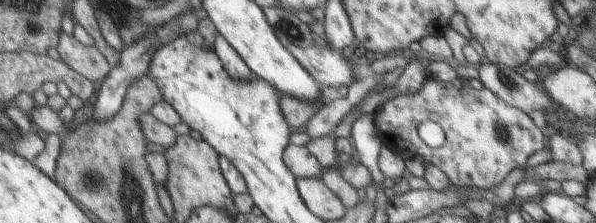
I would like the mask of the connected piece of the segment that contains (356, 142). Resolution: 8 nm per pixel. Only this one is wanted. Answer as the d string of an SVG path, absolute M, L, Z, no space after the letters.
M363 113L351 124L350 139L355 151L355 158L368 169L371 181L383 182L383 177L376 161L382 146L374 124L373 114Z

